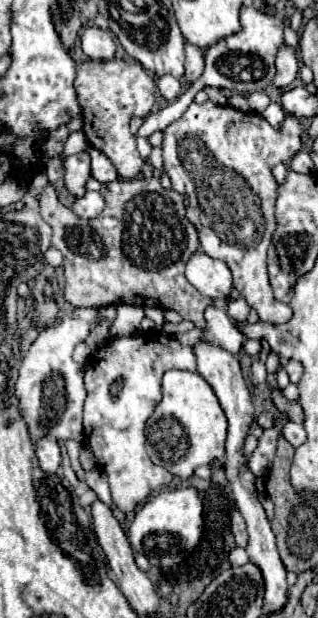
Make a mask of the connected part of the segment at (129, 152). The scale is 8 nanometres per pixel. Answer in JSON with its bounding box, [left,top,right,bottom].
[75,60,157,178]

